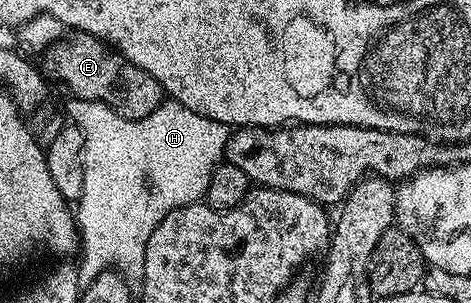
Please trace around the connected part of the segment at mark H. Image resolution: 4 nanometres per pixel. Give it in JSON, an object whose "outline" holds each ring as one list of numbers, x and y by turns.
{"outline":[[171,99,165,100,152,114,146,115,141,121,128,121,122,115,118,115,110,107,106,107,97,101,77,101,69,100,68,113,71,120,86,135,86,183,82,183,82,195,74,209,74,216,80,231,80,246,84,258,78,261,79,268,92,269,91,271,108,271,112,270,120,274,121,277,129,282,139,282,144,275,144,256,146,255,146,243,150,235,154,235,154,227,162,223,162,219,170,211,174,211,183,205,195,205,208,192,210,175,216,170,217,165,224,161,224,148,230,136,229,126,218,123,214,119,206,119,206,115,198,115,190,111,190,107,182,107,176,101]]}

